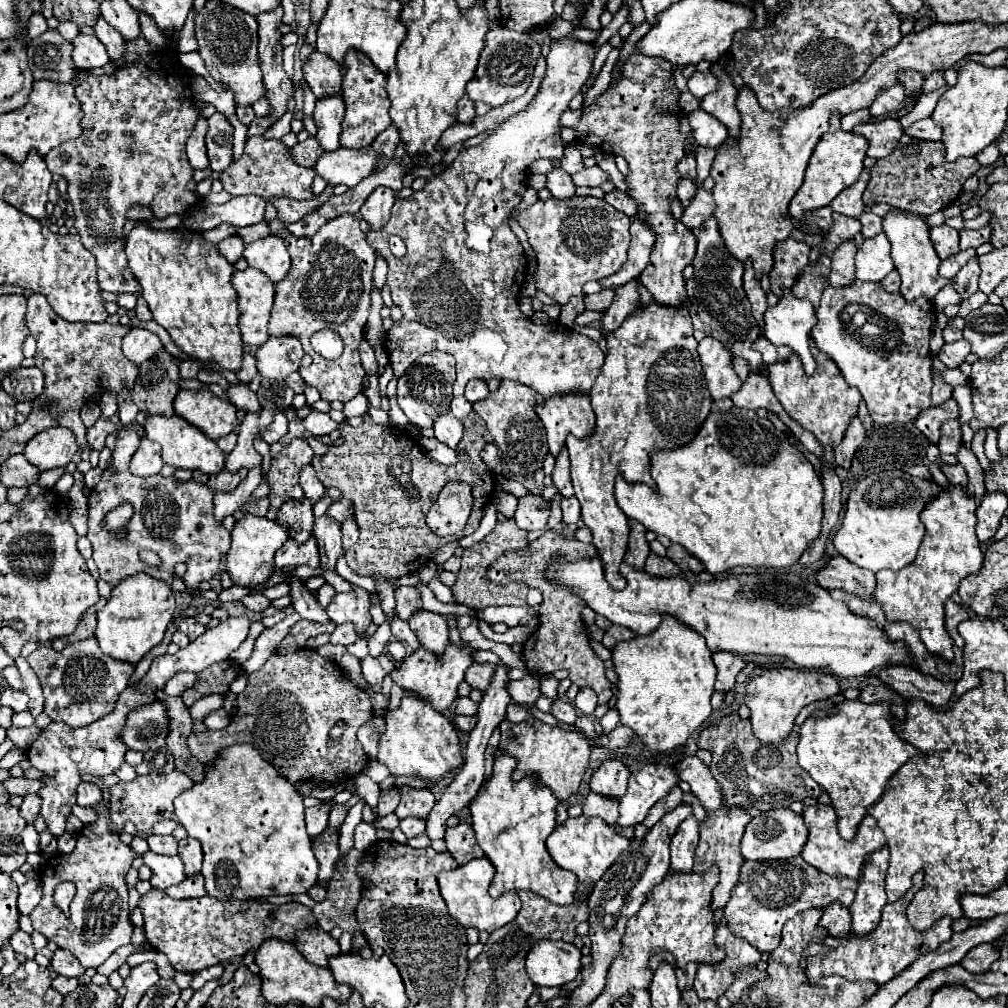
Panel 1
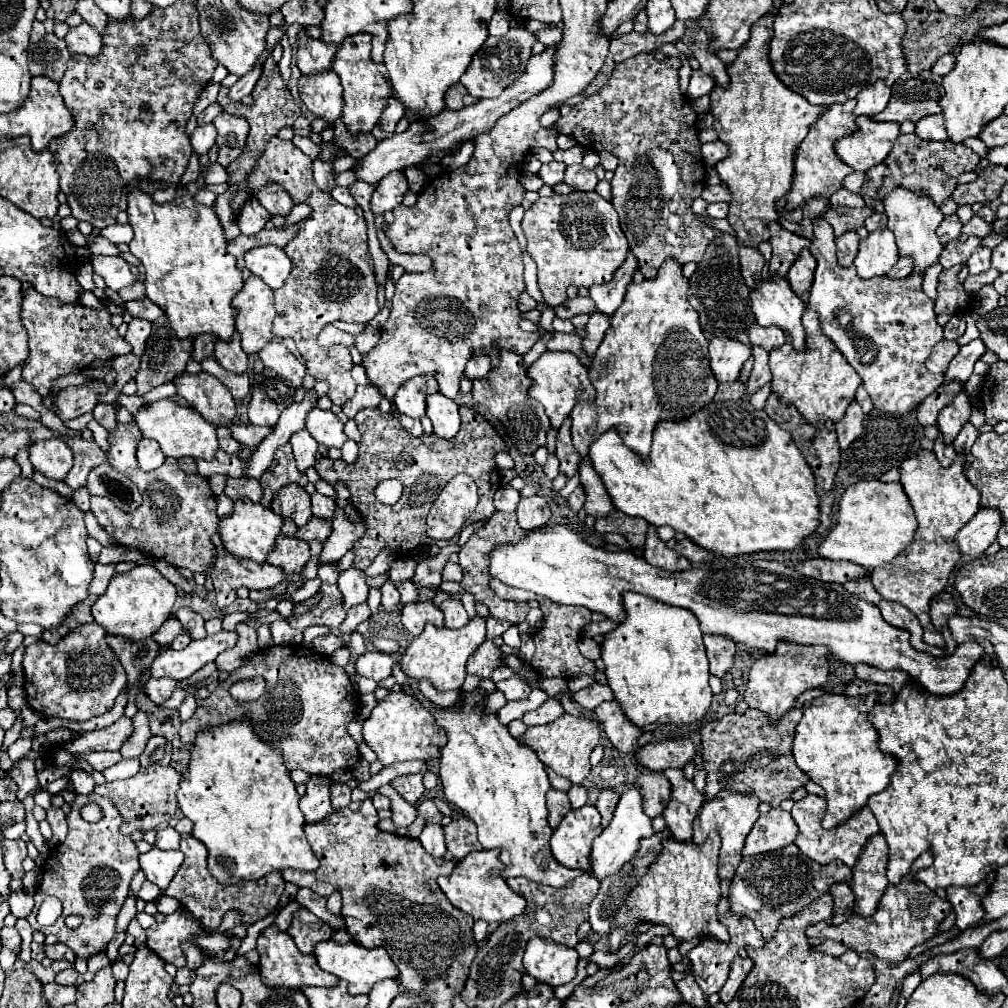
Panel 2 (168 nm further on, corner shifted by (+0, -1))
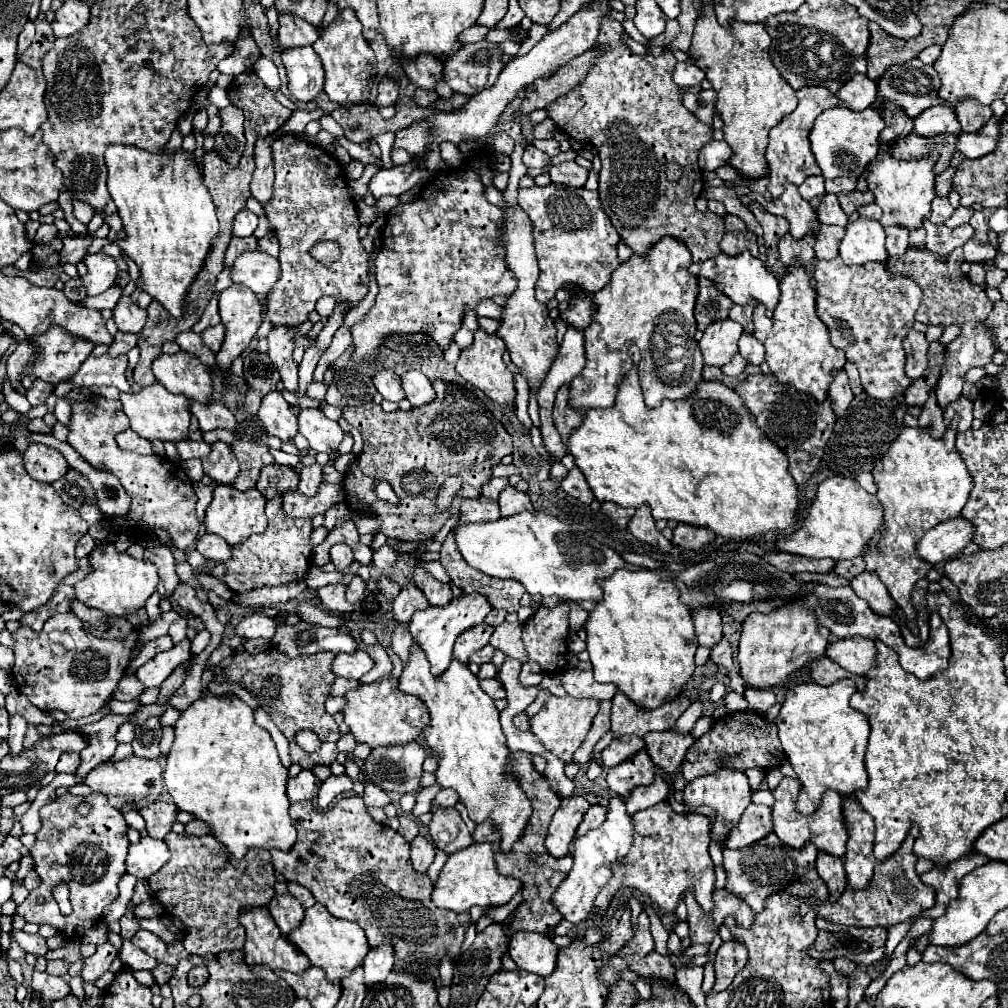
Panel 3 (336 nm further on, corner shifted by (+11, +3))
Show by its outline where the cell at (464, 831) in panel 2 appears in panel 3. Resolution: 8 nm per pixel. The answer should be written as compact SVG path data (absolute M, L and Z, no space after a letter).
M433 808L431 812L433 820L429 822L429 834L435 842L435 848L453 854L473 844L473 838L455 808Z

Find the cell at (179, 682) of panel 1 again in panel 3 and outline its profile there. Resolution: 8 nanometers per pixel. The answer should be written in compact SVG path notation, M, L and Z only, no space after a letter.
M135 674L123 676L123 680L117 684L117 688L113 692L113 698L117 698L117 700L133 700L133 698L139 698L143 690L145 690L145 684L141 684Z

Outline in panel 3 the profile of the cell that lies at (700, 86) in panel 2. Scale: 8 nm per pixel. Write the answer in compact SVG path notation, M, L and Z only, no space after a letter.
M677 62L675 72L673 72L673 80L679 86L695 86L701 84L705 80L705 72L689 62Z

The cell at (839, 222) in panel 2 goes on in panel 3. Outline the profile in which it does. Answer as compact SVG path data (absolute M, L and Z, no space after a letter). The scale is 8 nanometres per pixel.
M853 190L853 192L839 192L837 198L839 198L839 204L841 204L841 208L843 208L843 212L847 216L853 214L859 206L865 206L865 204L873 202L873 196L871 196L869 190L867 192L857 192L857 190Z

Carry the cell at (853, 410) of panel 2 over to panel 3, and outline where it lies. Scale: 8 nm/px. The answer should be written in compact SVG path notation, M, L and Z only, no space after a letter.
M835 372L833 382L829 386L829 398L831 398L831 408L837 414L837 418L841 418L847 412L847 406L853 400L851 388L849 388L849 380L845 372Z

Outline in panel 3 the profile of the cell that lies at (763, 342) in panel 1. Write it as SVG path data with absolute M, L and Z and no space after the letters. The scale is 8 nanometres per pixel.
M747 304L747 308L735 306L735 308L731 308L731 316L729 318L739 322L745 332L753 334L753 310L755 310L755 304Z

